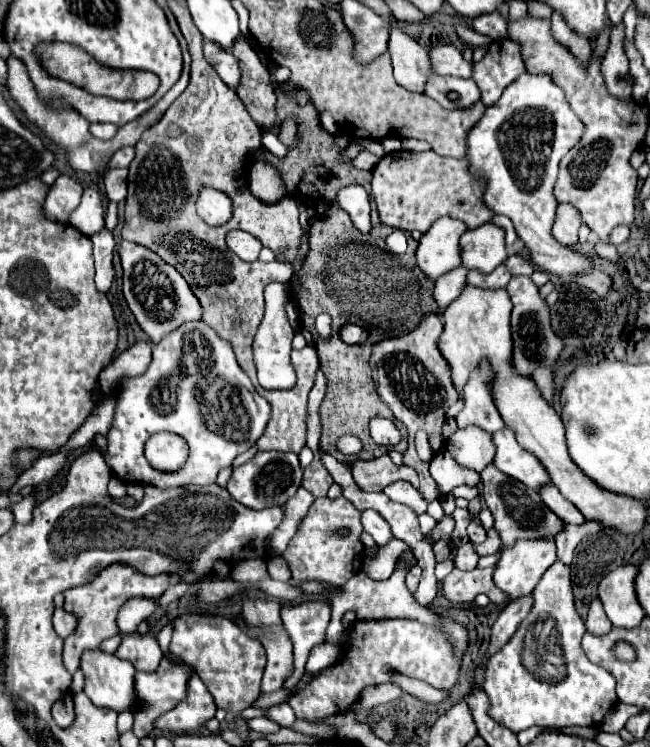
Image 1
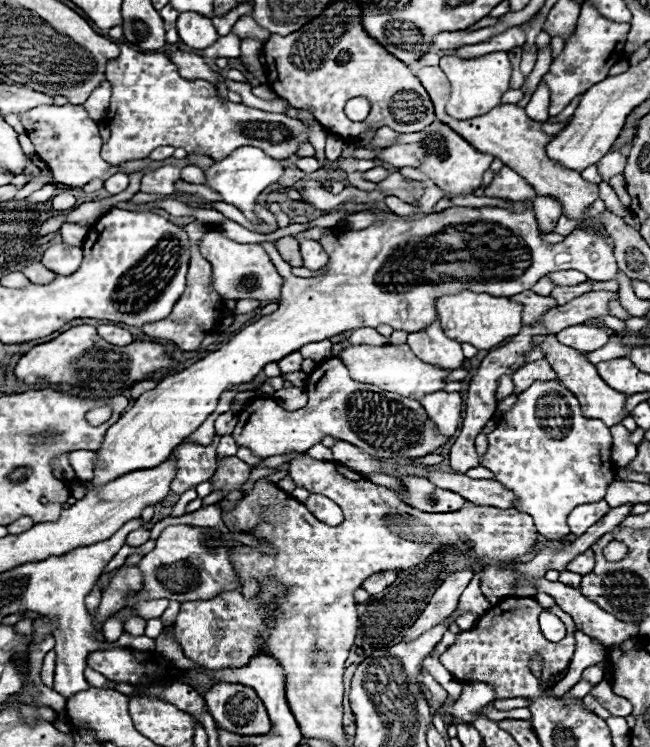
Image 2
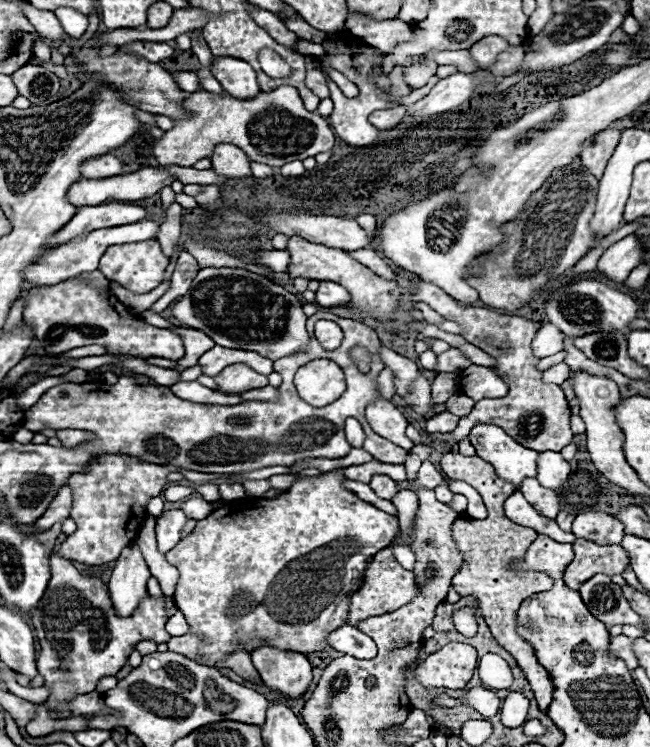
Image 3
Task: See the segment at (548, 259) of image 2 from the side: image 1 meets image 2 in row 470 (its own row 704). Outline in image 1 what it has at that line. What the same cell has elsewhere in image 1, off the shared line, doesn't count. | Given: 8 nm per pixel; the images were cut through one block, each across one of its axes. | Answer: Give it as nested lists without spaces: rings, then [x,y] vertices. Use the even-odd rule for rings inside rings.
[[[100,648],[94,650],[84,650],[80,670],[84,672],[86,684],[84,684],[84,694],[100,708],[110,708],[114,712],[130,712],[134,706],[134,674],[136,668],[126,662],[116,658],[114,654],[102,652]]]

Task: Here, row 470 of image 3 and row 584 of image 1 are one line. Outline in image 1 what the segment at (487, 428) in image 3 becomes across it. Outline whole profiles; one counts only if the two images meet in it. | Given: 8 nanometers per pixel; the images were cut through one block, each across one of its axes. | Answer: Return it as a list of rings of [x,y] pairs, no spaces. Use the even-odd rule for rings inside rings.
[[[532,538],[516,542],[502,552],[494,570],[494,584],[508,592],[510,600],[526,596],[534,590],[546,568],[556,562],[556,546],[552,538]]]

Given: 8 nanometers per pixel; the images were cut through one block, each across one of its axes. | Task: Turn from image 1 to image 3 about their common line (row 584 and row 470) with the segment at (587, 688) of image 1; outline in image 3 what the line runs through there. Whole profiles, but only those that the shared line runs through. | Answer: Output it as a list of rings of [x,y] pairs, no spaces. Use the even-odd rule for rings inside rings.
[[[550,450],[538,454],[536,468],[538,468],[540,484],[546,488],[552,488],[552,490],[560,488],[570,474],[568,460],[564,460],[560,452],[550,452]]]

